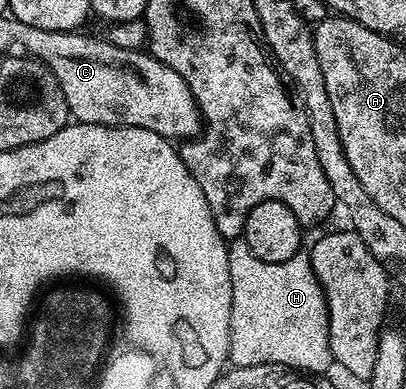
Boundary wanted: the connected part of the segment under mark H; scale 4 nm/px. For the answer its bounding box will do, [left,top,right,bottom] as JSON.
[228,238,333,373]

